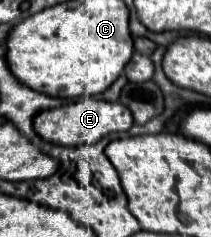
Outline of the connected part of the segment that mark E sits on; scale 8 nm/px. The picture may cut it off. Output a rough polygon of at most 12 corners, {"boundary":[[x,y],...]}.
{"boundary":[[79,99],[34,118],[54,144],[82,146],[130,130],[120,102]]}

